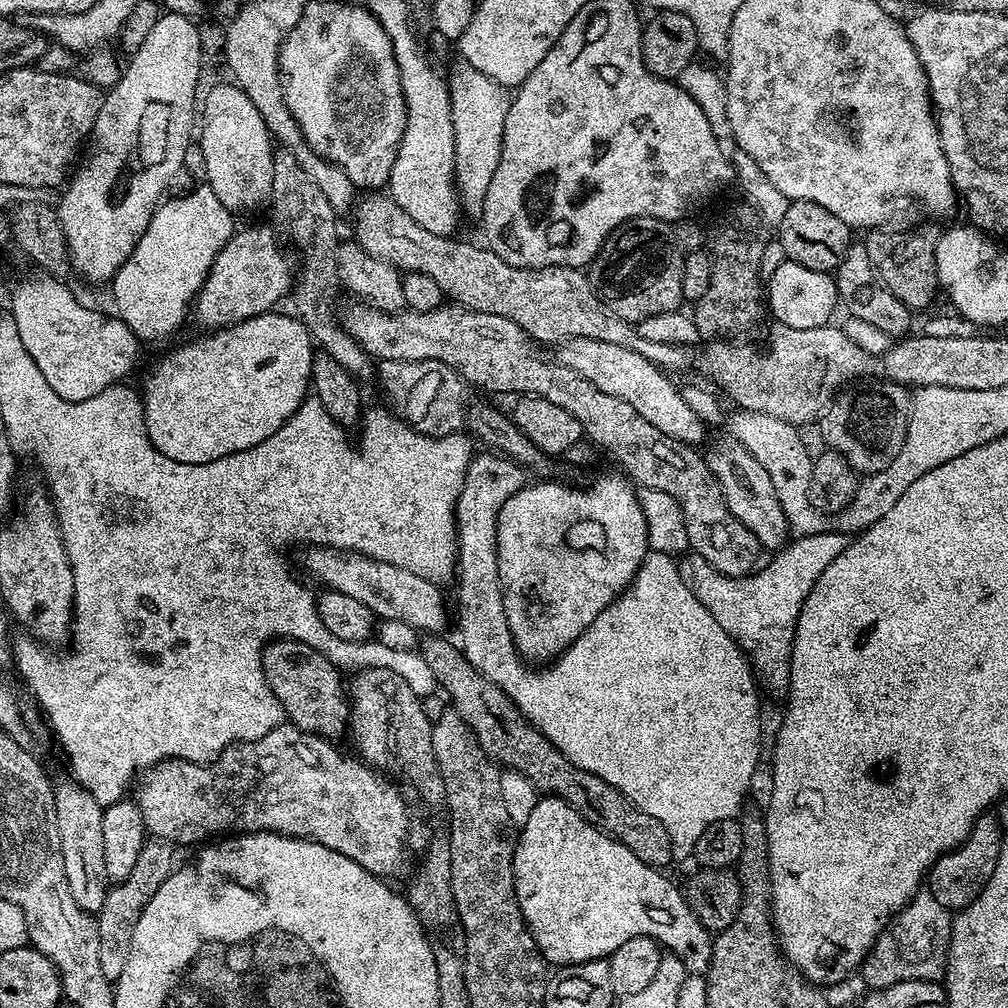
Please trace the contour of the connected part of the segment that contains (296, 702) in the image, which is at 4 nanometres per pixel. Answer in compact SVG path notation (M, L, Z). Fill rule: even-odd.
M283 638L278 640L273 640L264 645L264 651L261 652L260 658L262 660L262 670L264 671L264 677L268 683L268 689L271 690L272 694L278 698L278 702L281 703L281 706L284 711L285 717L291 723L295 724L297 728L301 728L304 732L313 732L315 736L325 737L333 742L339 741L339 736L349 731L350 728L350 703L349 697L346 695L346 684L343 680L340 681L340 676L342 676L341 669L337 668L335 664L331 664L327 658L323 657L318 650L311 649L310 646L306 646L302 642L297 640L285 640Z

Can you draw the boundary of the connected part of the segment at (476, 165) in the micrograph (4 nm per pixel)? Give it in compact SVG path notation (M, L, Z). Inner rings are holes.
M463 62L457 63L452 73L447 73L448 93L452 103L454 142L452 143L452 170L454 187L465 217L483 217L486 190L502 154L502 134L510 103L509 89L486 78L480 70Z

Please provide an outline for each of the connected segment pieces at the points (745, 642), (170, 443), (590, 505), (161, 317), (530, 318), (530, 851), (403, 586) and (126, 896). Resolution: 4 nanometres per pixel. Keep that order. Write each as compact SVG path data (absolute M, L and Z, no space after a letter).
M835 530L796 536L773 555L776 557L764 569L761 567L755 574L746 576L722 574L714 570L706 558L693 551L689 551L688 556L679 557L682 582L686 582L690 594L694 594L694 598L698 598L698 602L702 602L702 606L714 614L714 622L726 630L730 639L747 656L759 691L763 695L765 692L772 700L783 701L788 695L792 643L796 637L798 614L810 590L814 590L814 582L818 582L822 570L826 570L826 566L830 566L830 562L834 562L842 550L846 550L849 542L845 533Z
M280 310L263 312L249 320L243 320L237 324L231 324L229 328L217 328L207 334L200 334L197 340L184 344L181 348L173 350L169 356L164 356L152 368L148 381L142 387L142 399L144 401L144 421L150 442L159 452L166 454L166 458L174 458L174 462L186 462L187 464L201 464L202 462L214 462L218 458L226 458L235 452L250 450L258 446L258 442L266 442L270 434L287 422L298 410L298 406L309 395L312 383L312 357L314 355L314 341L308 333L308 327L295 315L283 316Z
M616 472L598 477L589 488L529 483L518 494L506 498L506 506L498 514L496 553L506 632L525 661L551 662L565 652L590 622L624 593L650 551L646 518L637 491L627 475Z
M196 186L193 192L188 192L185 196L176 196L165 199L161 203L160 207L156 209L155 214L150 218L150 226L146 226L146 230L142 234L142 238L138 242L138 246L134 246L134 250L130 254L130 258L126 258L126 262L118 270L118 274L110 282L110 289L112 288L112 300L116 303L115 311L118 313L119 319L123 320L127 328L135 334L141 341L147 342L147 340L160 340L163 336L168 336L180 323L184 320L184 315L189 315L190 309L193 307L196 294L199 292L201 286L204 284L206 274L210 270L210 266L214 262L214 258L222 250L222 246L226 246L226 242L232 236L234 231L234 220L233 213L229 212L226 206L218 200L214 190L208 186Z
M364 194L355 201L352 212L352 232L355 243L362 246L374 258L383 260L385 264L393 264L401 273L417 272L434 278L438 286L444 291L445 297L451 303L462 308L469 308L475 312L486 314L502 314L502 318L510 318L510 322L518 322L522 330L532 337L533 341L541 345L552 344L555 340L567 342L578 338L594 338L598 342L614 342L614 346L632 348L646 358L651 364L665 370L684 368L688 364L688 356L683 347L662 342L646 342L636 333L635 327L627 320L618 318L610 306L601 300L600 295L592 289L592 282L579 268L519 268L510 266L502 258L498 258L487 247L479 248L476 244L467 244L464 240L456 240L452 236L430 234L423 226L418 226L398 202L394 202L388 194Z
M547 794L539 797L534 810L531 811L530 816L526 819L526 822L519 829L516 836L516 853L512 863L512 873L514 874L514 886L516 887L516 901L522 910L522 918L534 938L536 948L549 965L563 966L565 964L581 964L591 960L603 960L611 956L612 952L618 950L618 946L622 946L622 942L628 941L629 938L649 936L650 939L655 940L657 944L667 949L671 955L679 958L685 973L707 973L710 966L710 958L712 957L712 941L714 936L713 933L708 931L706 926L702 926L702 922L698 922L694 910L690 910L685 893L681 889L679 892L664 877L665 873L661 869L651 868L649 864L642 862L642 858L637 858L631 850L626 850L626 846L622 846L622 842L610 838L602 830L598 830L593 824L586 822L586 818L582 818L582 814L578 814L566 801Z
M312 546L304 556L304 568L316 580L324 583L325 589L350 594L358 602L370 606L370 610L380 620L406 622L420 634L440 634L445 630L448 612L444 609L444 596L431 580L422 578L402 566L387 564L381 560L371 560L359 552L345 552L343 548Z
M145 839L142 850L138 854L138 862L134 862L134 870L130 870L127 878L113 883L108 889L106 902L102 902L102 910L95 917L95 922L98 926L98 962L102 966L102 974L106 974L109 982L115 982L122 974L122 970L126 970L126 958L130 956L130 942L134 934L134 926L138 926L138 918L142 914L146 902L150 902L150 898L154 898L158 886L162 886L162 882L174 871L172 852L174 852L173 845L169 844L167 840Z

